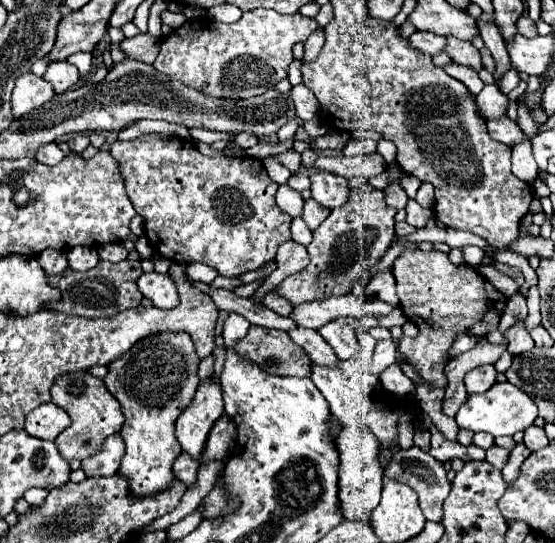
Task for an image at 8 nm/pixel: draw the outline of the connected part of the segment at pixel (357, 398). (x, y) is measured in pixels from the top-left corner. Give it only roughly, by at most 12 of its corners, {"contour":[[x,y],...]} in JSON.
{"contour":[[338,367],[310,379],[342,423],[338,499],[356,521],[380,503],[382,465],[364,425],[370,397]]}

